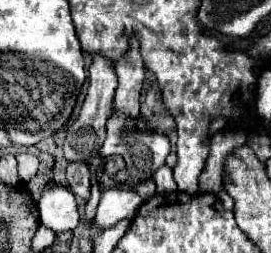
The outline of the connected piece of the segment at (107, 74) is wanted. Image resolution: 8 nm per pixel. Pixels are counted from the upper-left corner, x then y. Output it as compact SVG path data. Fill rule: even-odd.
M95 56L91 66L89 66L89 92L87 92L87 98L81 106L81 112L79 112L77 120L69 126L67 136L65 136L63 152L65 152L67 160L71 160L71 162L89 162L89 158L95 152L99 152L99 148L105 140L105 122L109 118L115 88L117 88L117 74L115 74L113 62L109 58Z

